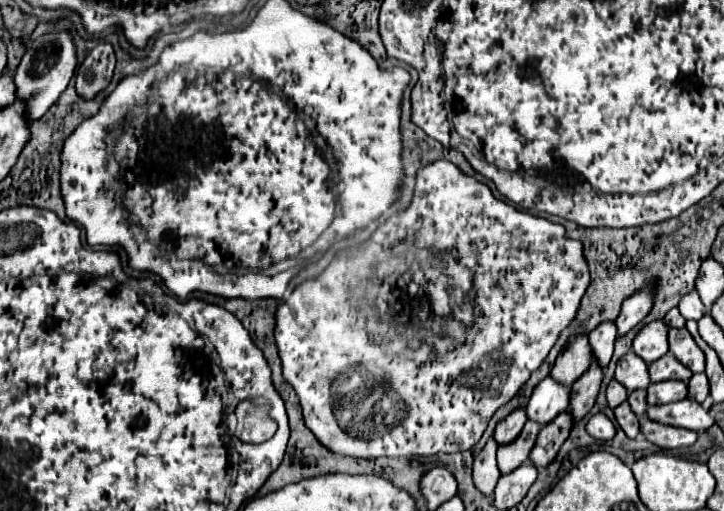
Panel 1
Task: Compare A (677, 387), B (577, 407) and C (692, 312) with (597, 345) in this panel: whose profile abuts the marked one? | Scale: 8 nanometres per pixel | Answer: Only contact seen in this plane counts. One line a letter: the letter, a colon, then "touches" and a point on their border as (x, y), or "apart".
A: apart
B: touches (598, 363)
C: apart

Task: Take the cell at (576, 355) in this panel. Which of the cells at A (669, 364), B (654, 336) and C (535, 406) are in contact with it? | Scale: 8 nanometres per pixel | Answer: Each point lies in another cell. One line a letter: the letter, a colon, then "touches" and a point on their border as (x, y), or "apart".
A: apart
B: apart
C: touches (558, 382)

